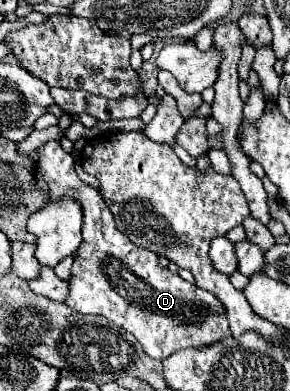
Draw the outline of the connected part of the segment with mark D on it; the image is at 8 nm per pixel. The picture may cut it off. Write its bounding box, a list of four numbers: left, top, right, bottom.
[37,140,229,358]

